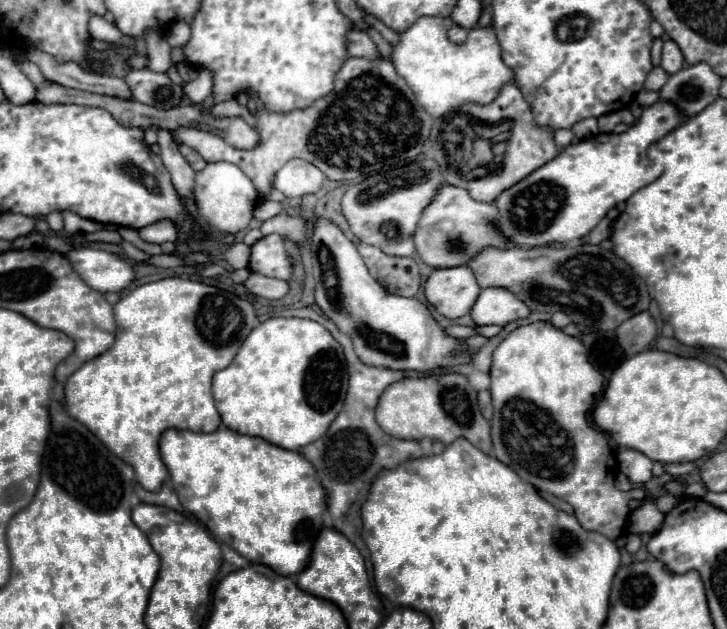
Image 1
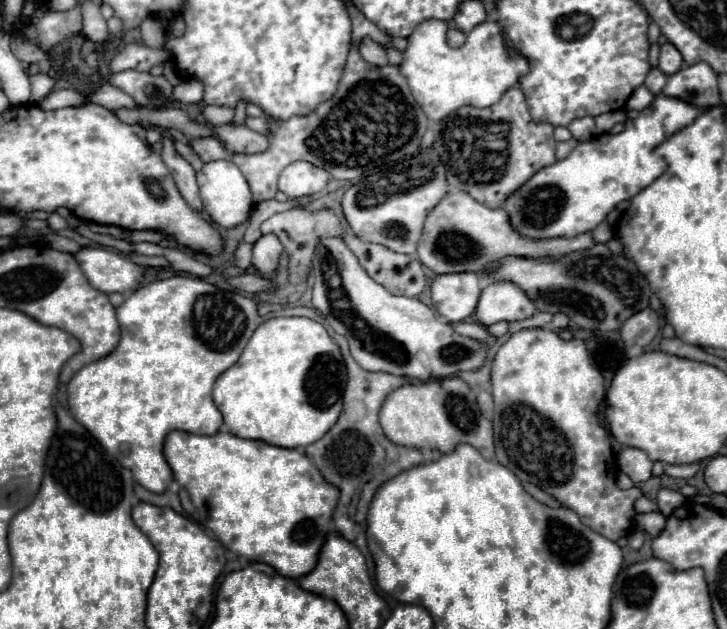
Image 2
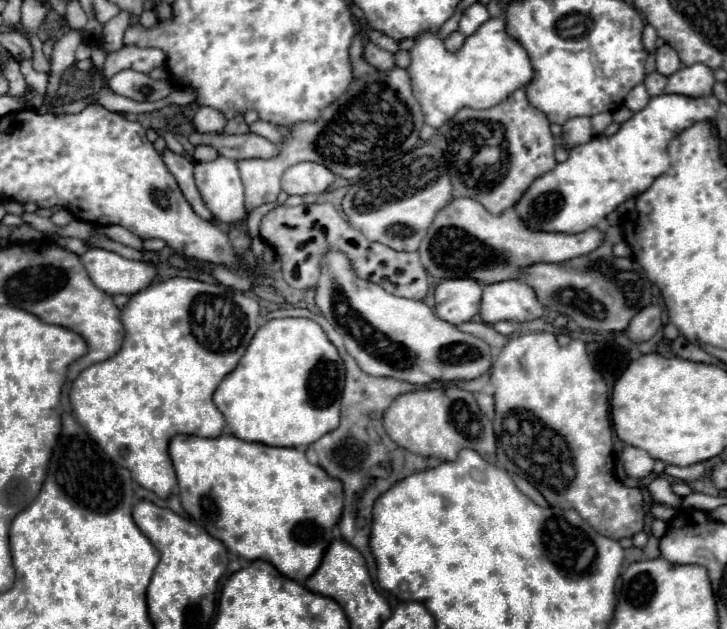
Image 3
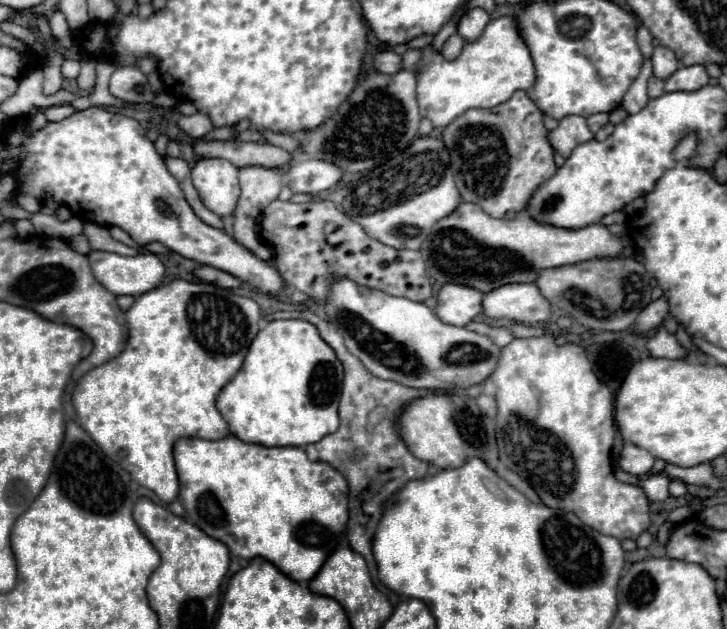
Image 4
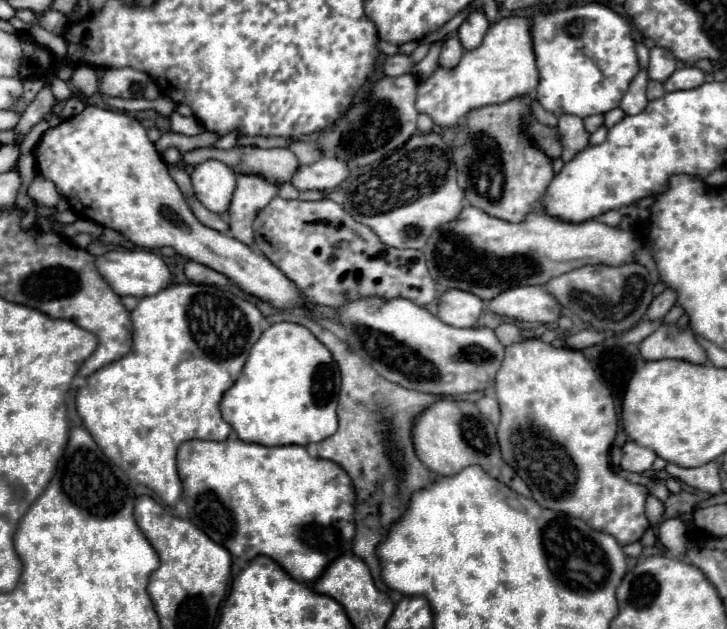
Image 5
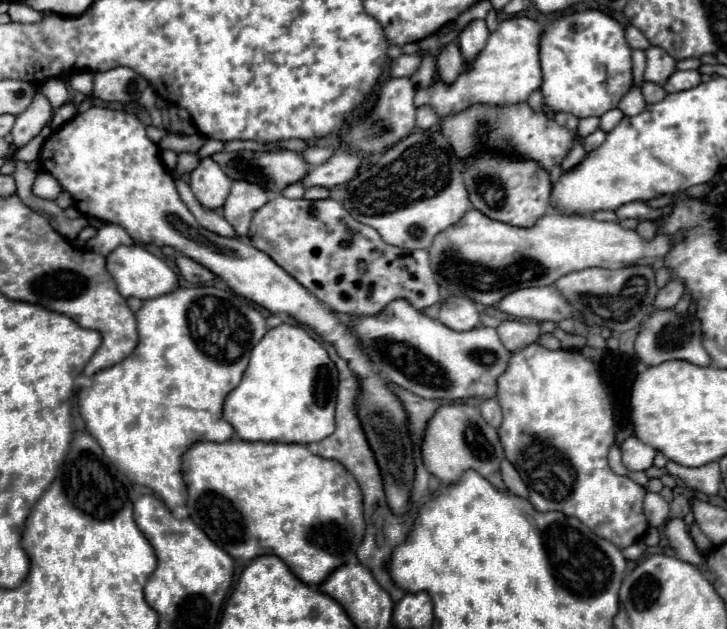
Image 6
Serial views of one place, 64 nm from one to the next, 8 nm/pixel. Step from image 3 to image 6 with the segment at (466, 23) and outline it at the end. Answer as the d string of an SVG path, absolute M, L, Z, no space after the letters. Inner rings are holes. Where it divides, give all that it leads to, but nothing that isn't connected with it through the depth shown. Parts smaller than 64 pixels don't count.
M472 20L460 34L460 52L466 62L472 62L488 42L488 28L484 20Z

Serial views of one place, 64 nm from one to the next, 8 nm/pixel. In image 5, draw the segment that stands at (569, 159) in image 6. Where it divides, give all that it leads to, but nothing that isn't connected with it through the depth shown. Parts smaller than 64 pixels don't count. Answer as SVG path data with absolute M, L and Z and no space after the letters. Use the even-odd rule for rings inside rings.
M562 114L558 118L558 132L562 136L562 160L570 162L580 150L584 150L588 146L588 132L584 130L584 122L578 116L572 114Z

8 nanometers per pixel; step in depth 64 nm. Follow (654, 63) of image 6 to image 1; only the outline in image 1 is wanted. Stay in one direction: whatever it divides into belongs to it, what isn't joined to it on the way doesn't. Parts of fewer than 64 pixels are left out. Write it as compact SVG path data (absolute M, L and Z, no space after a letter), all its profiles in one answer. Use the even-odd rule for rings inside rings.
M666 40L664 50L662 50L662 64L660 64L668 74L676 74L684 66L684 56L678 48L676 42Z

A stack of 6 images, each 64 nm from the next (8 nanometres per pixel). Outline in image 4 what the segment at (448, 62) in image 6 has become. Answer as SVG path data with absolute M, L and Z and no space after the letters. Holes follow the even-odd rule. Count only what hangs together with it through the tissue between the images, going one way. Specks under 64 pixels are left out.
M452 34L452 36L446 40L444 48L442 48L442 56L444 56L446 60L454 60L454 58L460 56L462 48L464 48L464 40L462 40L458 34Z

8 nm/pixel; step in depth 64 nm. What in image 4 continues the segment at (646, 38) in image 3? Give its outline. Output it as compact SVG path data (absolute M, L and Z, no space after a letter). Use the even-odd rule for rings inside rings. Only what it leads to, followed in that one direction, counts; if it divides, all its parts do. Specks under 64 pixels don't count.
M640 26L638 28L636 42L638 42L638 48L640 48L642 56L644 56L644 58L650 58L654 46L652 46L652 35L646 27Z

